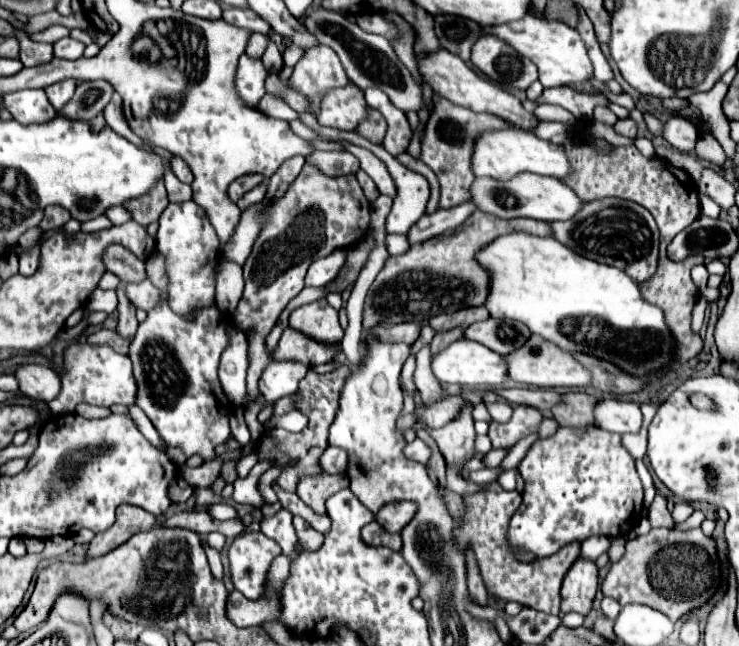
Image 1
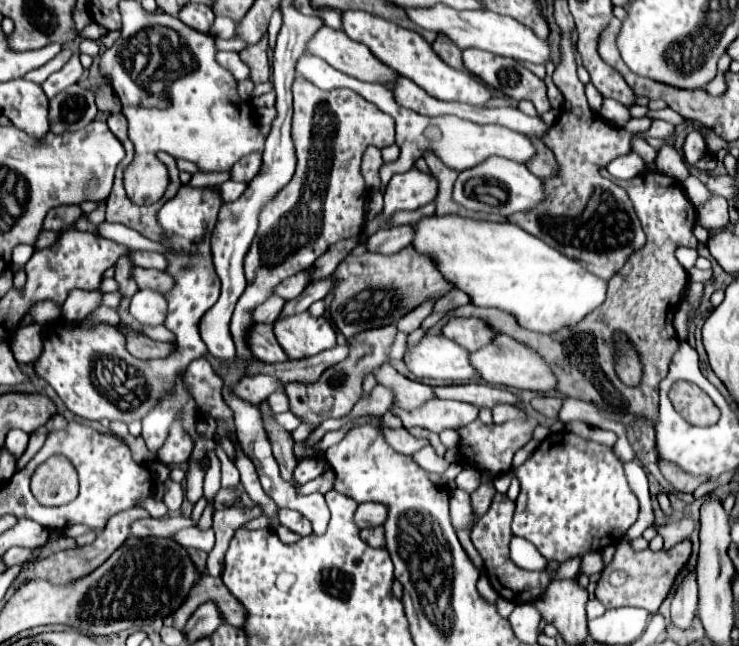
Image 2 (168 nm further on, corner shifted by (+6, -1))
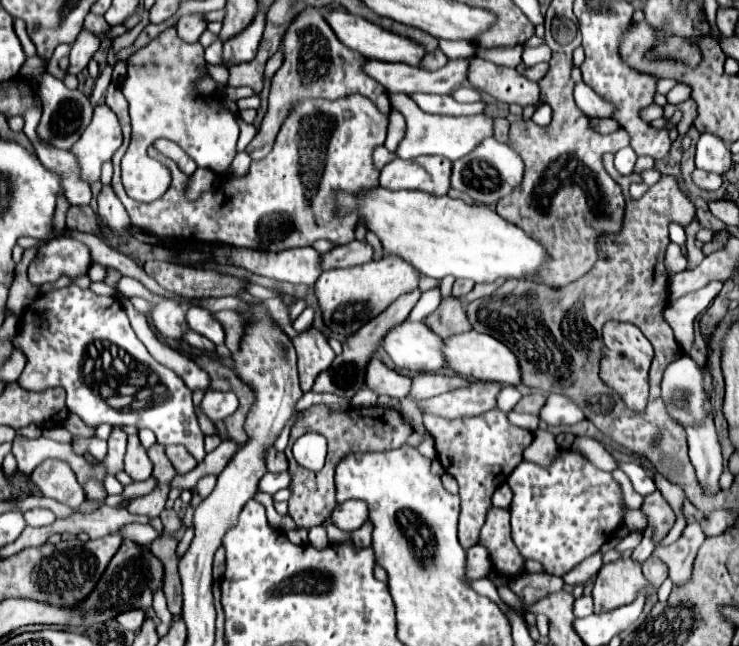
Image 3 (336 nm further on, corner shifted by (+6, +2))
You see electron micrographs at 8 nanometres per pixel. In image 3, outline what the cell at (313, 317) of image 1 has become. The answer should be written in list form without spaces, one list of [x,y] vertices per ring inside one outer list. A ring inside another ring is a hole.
[[[317,328],[301,332],[297,338],[293,338],[293,346],[297,350],[301,390],[309,392],[313,388],[315,378],[333,364],[335,352],[331,350],[323,332]]]

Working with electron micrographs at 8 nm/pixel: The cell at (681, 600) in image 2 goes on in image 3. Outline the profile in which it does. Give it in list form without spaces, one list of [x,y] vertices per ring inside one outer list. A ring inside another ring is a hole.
[[[687,524],[685,532],[675,544],[667,548],[658,546],[652,556],[660,558],[669,566],[669,578],[675,584],[683,584],[691,576],[691,566],[703,540],[705,540],[705,534],[701,530],[701,524]]]

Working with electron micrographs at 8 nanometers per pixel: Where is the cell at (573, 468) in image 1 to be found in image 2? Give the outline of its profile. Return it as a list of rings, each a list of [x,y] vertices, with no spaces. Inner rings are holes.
[[[569,431],[553,433],[543,439],[533,455],[517,469],[517,477],[521,483],[521,493],[515,501],[517,507],[511,525],[513,535],[531,541],[547,561],[563,563],[573,555],[601,551],[607,545],[617,543],[617,539],[621,539],[635,523],[639,513],[639,501],[629,487],[623,461],[619,461],[613,449],[595,441],[587,441]]]

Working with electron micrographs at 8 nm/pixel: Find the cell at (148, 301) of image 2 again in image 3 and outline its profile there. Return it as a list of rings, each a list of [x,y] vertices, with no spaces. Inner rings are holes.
[[[165,300],[157,304],[151,314],[151,322],[163,336],[173,338],[177,342],[181,342],[183,334],[189,330],[185,320],[185,308],[173,300]]]

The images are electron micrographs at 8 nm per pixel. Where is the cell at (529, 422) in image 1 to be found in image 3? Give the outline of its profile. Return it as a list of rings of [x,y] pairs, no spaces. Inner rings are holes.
[[[493,408],[481,416],[463,416],[457,420],[437,418],[429,412],[423,416],[427,432],[435,440],[437,458],[443,470],[459,484],[461,516],[459,516],[459,544],[467,550],[479,542],[481,526],[485,524],[487,510],[491,508],[491,496],[515,466],[523,460],[523,450],[533,442],[533,434],[507,420],[507,414]]]

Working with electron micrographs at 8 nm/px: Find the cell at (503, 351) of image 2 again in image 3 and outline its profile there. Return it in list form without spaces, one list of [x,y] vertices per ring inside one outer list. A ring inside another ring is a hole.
[[[469,330],[469,332],[463,332],[463,334],[449,336],[449,338],[443,340],[441,352],[445,356],[445,366],[451,372],[455,372],[457,376],[461,376],[461,378],[495,380],[495,382],[513,384],[513,386],[521,384],[517,358],[513,356],[513,352],[509,352],[509,348],[505,348],[505,344],[501,344],[499,340],[495,340],[489,334],[481,334],[481,332]]]

